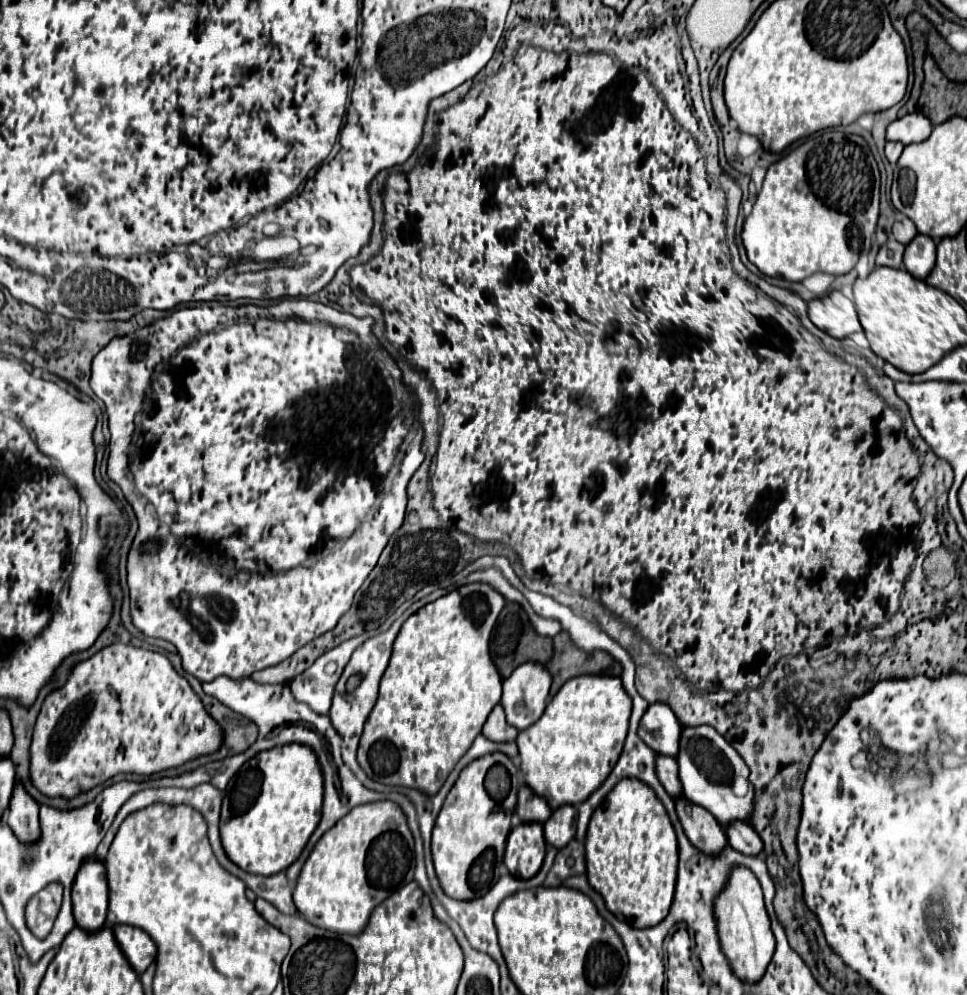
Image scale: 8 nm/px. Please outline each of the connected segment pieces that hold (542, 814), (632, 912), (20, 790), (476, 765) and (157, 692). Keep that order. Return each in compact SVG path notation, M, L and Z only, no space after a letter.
M521 785L519 789L519 801L517 801L517 815L521 821L535 821L535 823L545 823L547 817L551 817L551 809L543 797L535 795L529 785Z
M633 777L621 779L595 809L585 845L591 887L603 895L615 917L639 929L667 917L677 883L679 845L663 803L647 783Z
M19 779L15 783L15 789L9 801L7 823L23 843L31 843L39 837L39 805L27 793L25 785Z
M489 753L471 761L449 791L433 829L433 863L441 887L449 897L471 899L483 895L501 873L507 835L511 831L511 813L497 805L485 791L485 773L491 763L503 761L503 753Z
M113 643L91 659L77 663L65 685L45 697L31 743L31 779L49 797L75 797L79 791L97 787L117 773L151 775L179 767L189 759L217 751L221 739L221 727L209 717L189 683L175 673L167 657L133 645Z

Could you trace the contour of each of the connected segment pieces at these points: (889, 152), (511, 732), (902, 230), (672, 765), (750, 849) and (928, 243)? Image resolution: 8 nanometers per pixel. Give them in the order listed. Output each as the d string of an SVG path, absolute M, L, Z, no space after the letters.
M887 141L887 145L885 145L885 155L887 155L887 159L891 161L891 165L895 165L897 163L897 159L901 157L901 153L903 153L903 147L905 145L901 145L901 143L891 143L891 141Z
M495 705L495 709L491 711L491 715L487 717L487 721L483 725L483 735L487 735L487 739L491 739L491 741L513 741L517 737L517 733L519 731L507 723L503 707Z
M897 213L897 215L895 215L895 225L893 225L893 237L895 237L897 241L901 241L901 243L907 245L915 235L917 235L915 223L913 223L907 215Z
M659 755L659 779L663 781L663 787L671 793L671 797L683 797L683 785L679 779L679 767L673 757Z
M735 825L735 829L727 829L727 839L731 847L743 855L757 857L763 853L763 841L751 825Z
M917 235L905 249L905 269L917 277L917 279L925 279L933 265L935 265L935 257L937 257L937 243L931 237L925 235Z

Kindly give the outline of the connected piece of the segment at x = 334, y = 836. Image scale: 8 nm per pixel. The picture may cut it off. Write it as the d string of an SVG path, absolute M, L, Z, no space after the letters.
M393 801L365 803L319 839L297 879L293 901L315 927L355 935L365 929L371 911L383 899L413 881L413 873L415 843L401 807Z

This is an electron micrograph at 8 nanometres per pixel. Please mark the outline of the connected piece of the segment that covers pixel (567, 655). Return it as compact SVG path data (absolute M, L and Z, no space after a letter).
M561 631L553 637L555 655L547 663L547 669L553 673L553 687L551 695L575 675L585 673L603 673L603 675L621 675L621 663L613 661L607 651L593 651L591 655L579 649L567 631Z

